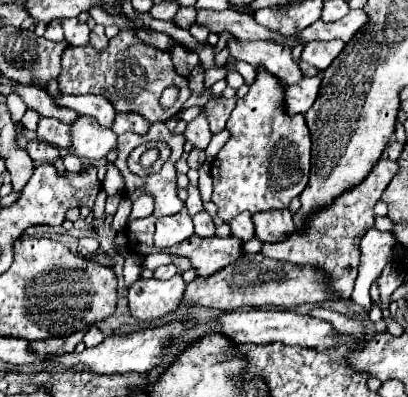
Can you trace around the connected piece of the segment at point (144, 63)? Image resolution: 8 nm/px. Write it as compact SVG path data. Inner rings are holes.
M122 29L116 37L110 39L108 49L98 53L94 47L68 47L62 53L62 75L60 75L60 91L62 93L100 93L108 97L118 113L134 111L146 117L150 123L166 121L176 115L186 99L192 95L188 87L188 79L178 75L172 57L166 51L158 51L144 43L138 43L138 37L130 29ZM170 85L180 87L180 97L172 109L162 109L158 99L162 91Z

